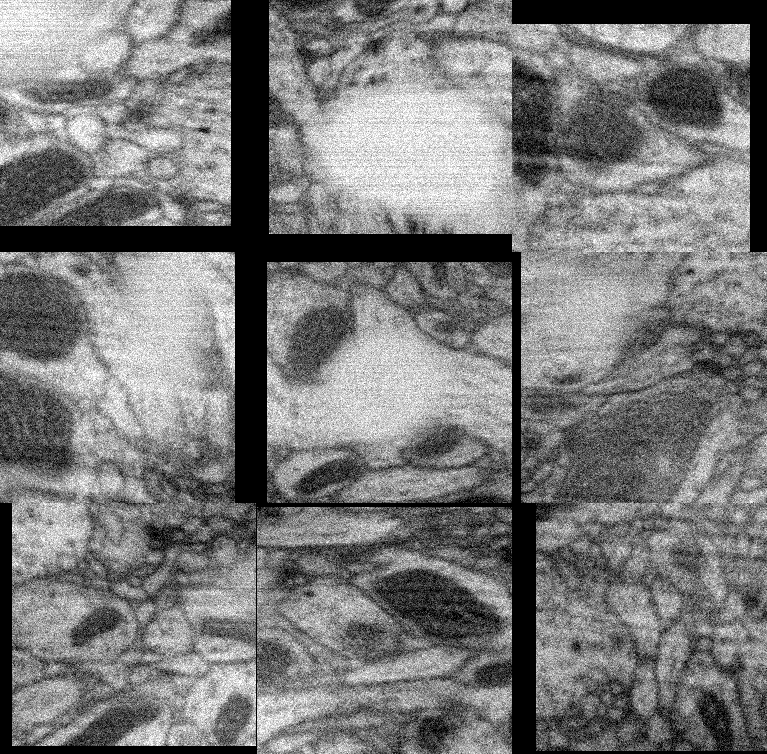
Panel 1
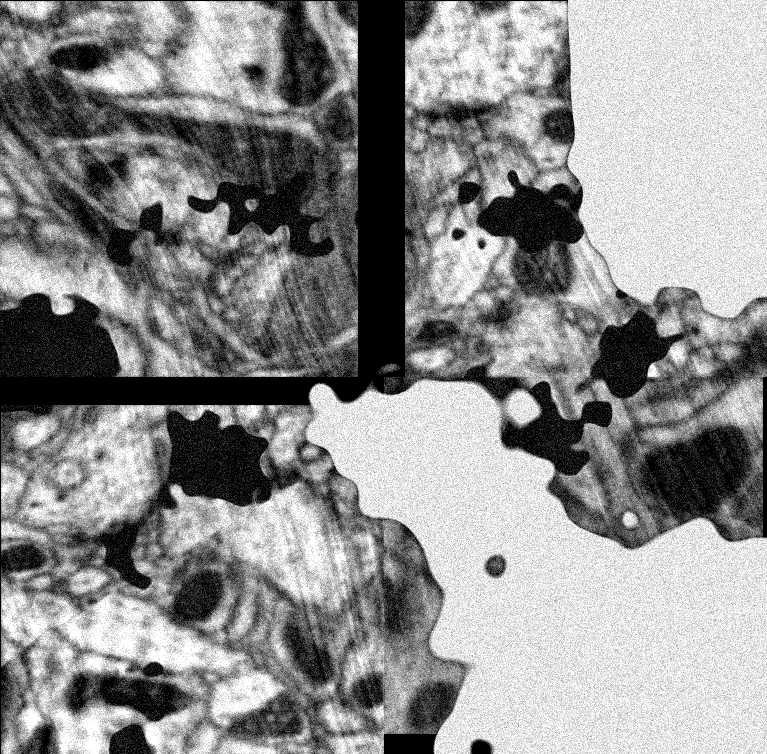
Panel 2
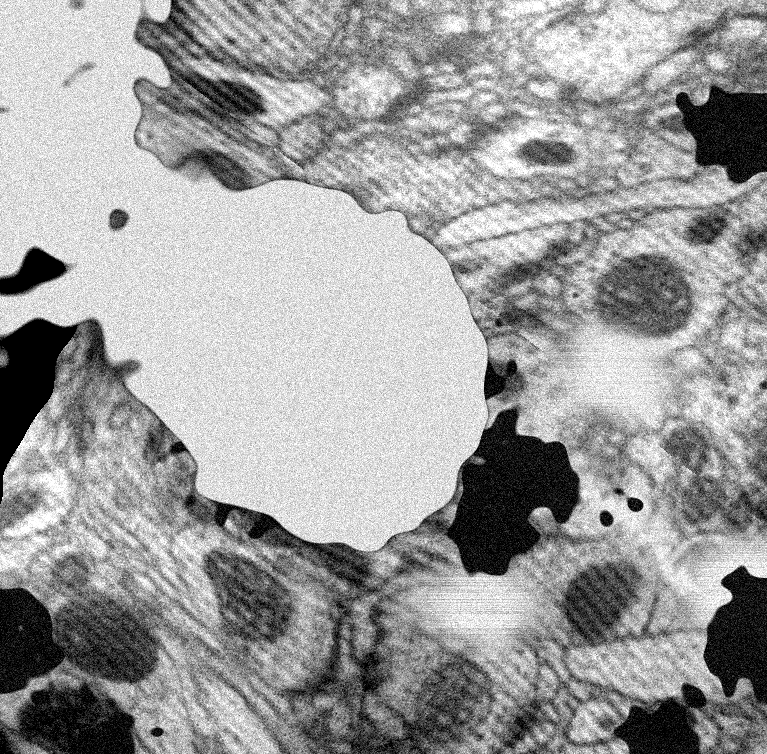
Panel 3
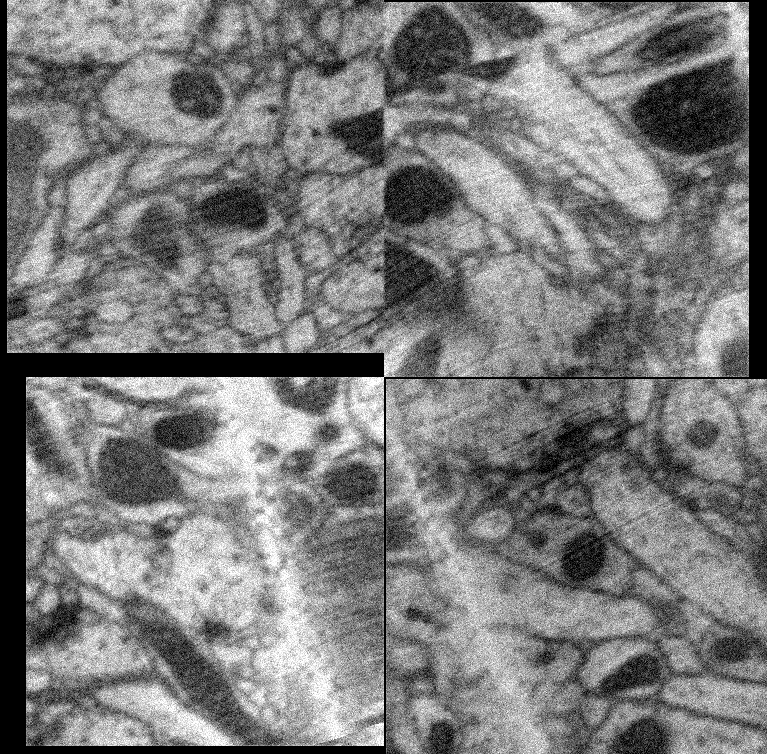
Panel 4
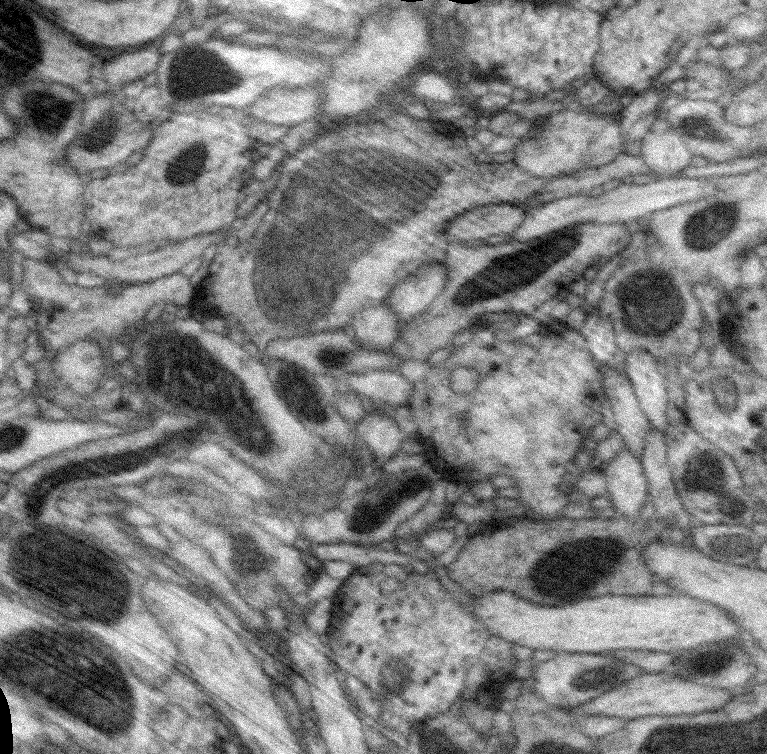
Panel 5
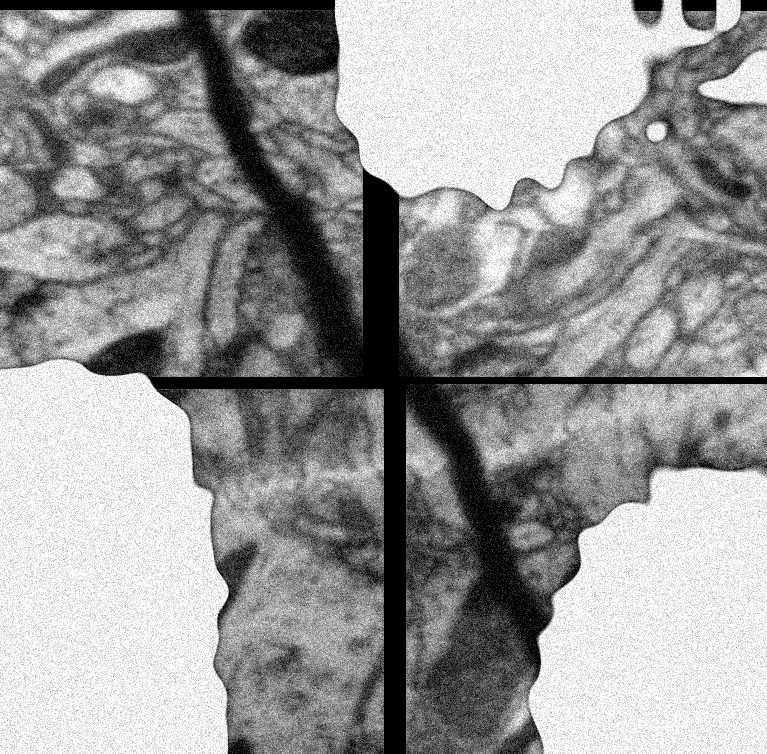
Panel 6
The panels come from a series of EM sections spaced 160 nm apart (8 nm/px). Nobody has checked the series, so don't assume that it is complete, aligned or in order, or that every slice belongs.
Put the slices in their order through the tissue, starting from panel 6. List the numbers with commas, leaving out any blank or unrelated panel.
6, 2, 4, 1, 5, 3

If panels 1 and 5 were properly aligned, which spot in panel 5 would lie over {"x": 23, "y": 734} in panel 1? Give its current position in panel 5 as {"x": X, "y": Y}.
{"x": 503, "y": 236}

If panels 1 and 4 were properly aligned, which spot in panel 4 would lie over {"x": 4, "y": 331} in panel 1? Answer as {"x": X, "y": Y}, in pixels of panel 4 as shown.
{"x": 401, "y": 222}

